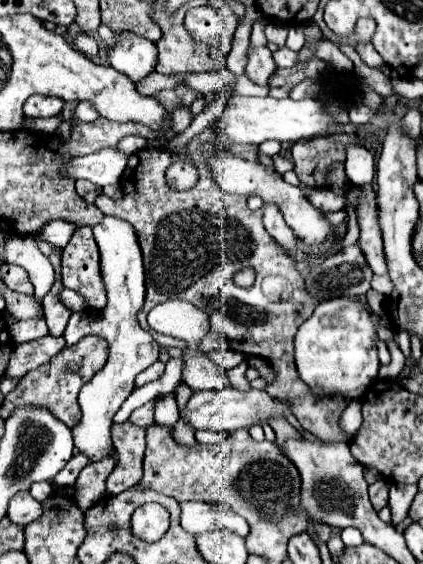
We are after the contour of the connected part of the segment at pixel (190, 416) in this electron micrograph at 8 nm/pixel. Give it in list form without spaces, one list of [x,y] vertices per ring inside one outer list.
[[[222,388],[210,392],[194,392],[184,410],[180,410],[180,418],[186,420],[194,430],[214,430],[214,432],[232,432],[236,428],[250,428],[252,424],[264,424],[270,416],[282,414],[286,416],[290,406],[278,398],[272,398],[266,390],[248,390],[240,392],[236,388]]]

